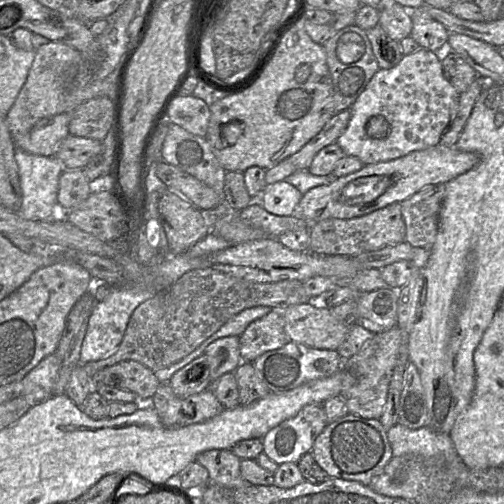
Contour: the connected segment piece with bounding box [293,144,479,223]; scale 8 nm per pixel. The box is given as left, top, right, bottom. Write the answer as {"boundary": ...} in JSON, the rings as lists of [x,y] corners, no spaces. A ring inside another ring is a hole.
{"boundary":[[[437,144],[393,160],[367,164],[356,172],[302,194],[293,216],[299,216],[308,223],[329,218],[351,219],[363,216],[392,203],[401,203],[425,187],[444,185],[475,167],[478,162],[479,157],[473,152]]]}

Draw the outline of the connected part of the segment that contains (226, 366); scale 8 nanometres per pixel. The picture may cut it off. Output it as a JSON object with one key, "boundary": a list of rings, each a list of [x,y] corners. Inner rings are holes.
{"boundary":[[[239,336],[220,338],[205,349],[211,366],[211,385],[222,375],[232,373],[243,362],[240,356]]]}

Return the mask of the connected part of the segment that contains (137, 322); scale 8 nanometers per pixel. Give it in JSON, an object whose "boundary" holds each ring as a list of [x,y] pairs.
{"boundary":[[[213,268],[191,270],[166,290],[154,294],[132,313],[124,337],[117,350],[109,356],[84,365],[93,377],[100,370],[121,361],[137,361],[153,372],[180,361],[207,338],[213,335],[230,318],[244,309],[268,306],[277,311],[311,300],[303,282],[282,280],[270,283],[249,282]]]}

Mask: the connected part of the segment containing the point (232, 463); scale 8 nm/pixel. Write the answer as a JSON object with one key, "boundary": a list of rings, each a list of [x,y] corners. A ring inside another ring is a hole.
{"boundary":[[[213,449],[200,453],[196,462],[204,466],[209,473],[210,483],[226,490],[233,490],[248,485],[241,474],[241,459],[231,450]]]}

